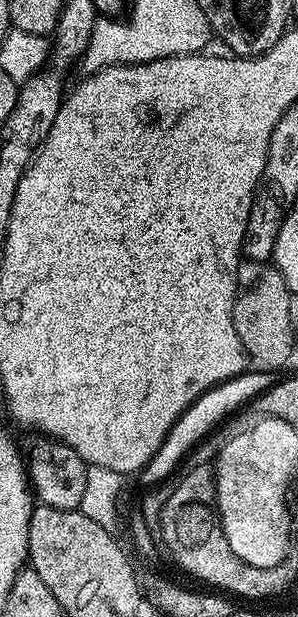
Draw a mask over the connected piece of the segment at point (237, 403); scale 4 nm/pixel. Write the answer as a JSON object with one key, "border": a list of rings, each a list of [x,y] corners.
{"border":[[[253,371],[243,372],[242,375],[233,379],[228,379],[223,383],[215,384],[210,390],[205,392],[197,401],[183,411],[169,433],[166,435],[165,441],[159,446],[155,455],[147,462],[139,473],[144,488],[151,489],[163,482],[166,482],[173,469],[178,467],[185,461],[189,453],[195,448],[200,441],[209,437],[217,428],[216,425],[222,423],[236,414],[241,408],[249,404],[252,399],[272,388],[277,382],[274,372],[260,371],[261,373],[253,373]]]}

